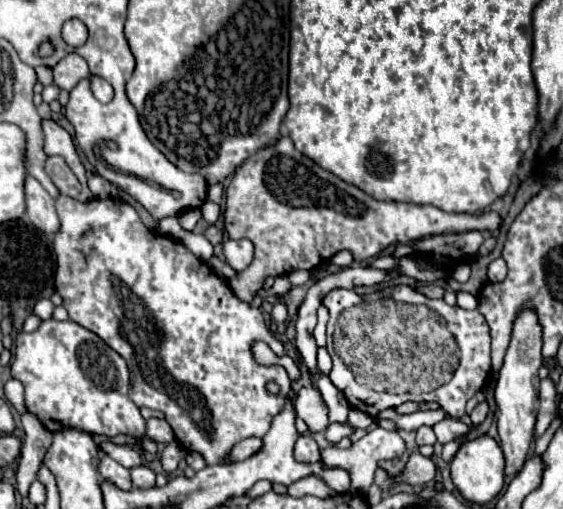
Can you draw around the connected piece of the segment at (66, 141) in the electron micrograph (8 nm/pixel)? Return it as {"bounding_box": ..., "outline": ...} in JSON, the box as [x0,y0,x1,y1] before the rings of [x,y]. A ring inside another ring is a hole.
{"bounding_box":[41,119,93,201],"outline":[[[43,119],[41,127],[43,127],[43,151],[47,155],[59,155],[65,159],[65,163],[73,169],[73,173],[77,175],[77,179],[81,183],[81,193],[77,199],[79,201],[91,201],[93,195],[87,187],[85,167],[79,161],[79,155],[77,155],[77,149],[75,149],[71,135],[65,129],[61,129],[53,119]]]}

